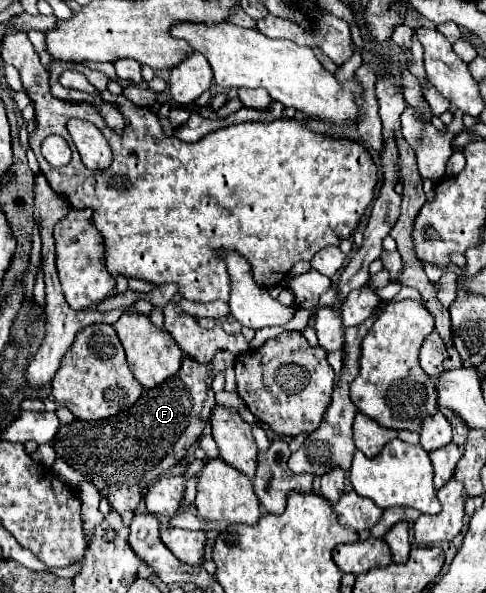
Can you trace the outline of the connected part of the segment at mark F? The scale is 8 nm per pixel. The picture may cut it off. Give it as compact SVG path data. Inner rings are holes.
M223 349L205 365L185 357L181 369L173 377L143 391L137 403L127 411L101 421L73 421L63 425L53 441L57 457L79 473L89 473L91 483L101 493L107 493L115 511L135 511L141 501L143 479L159 479L185 457L193 443L199 441L211 409L215 407L211 381L219 371L233 367L235 359L233 353Z

